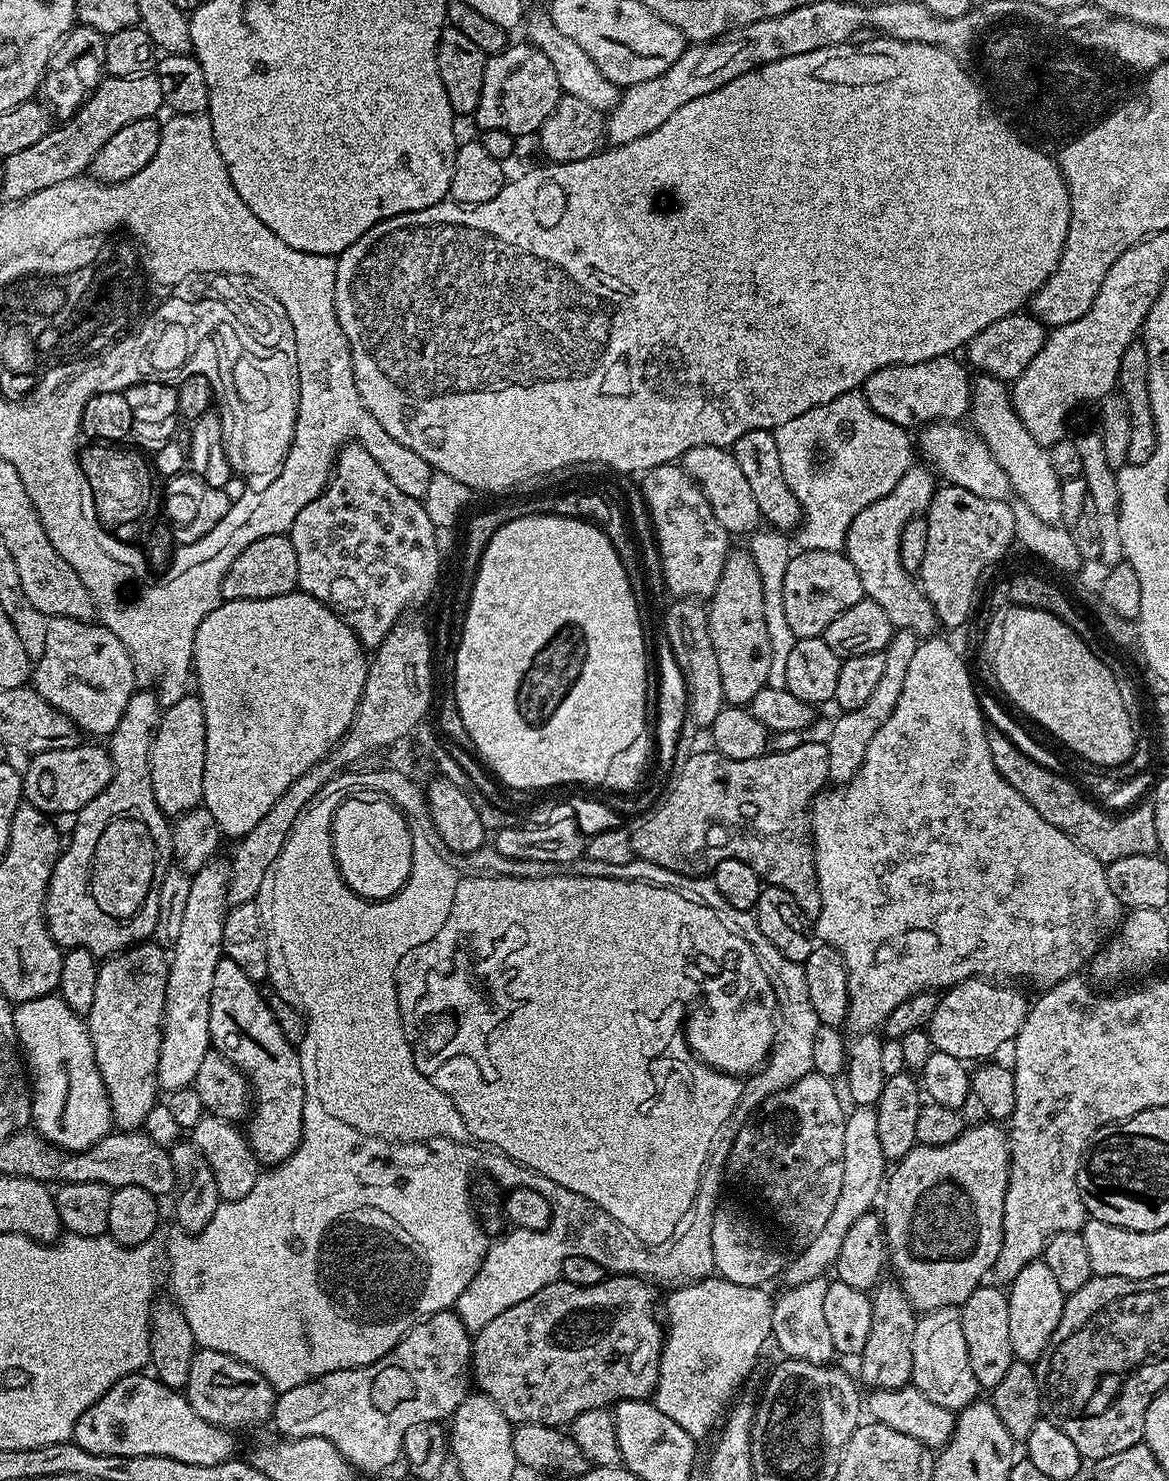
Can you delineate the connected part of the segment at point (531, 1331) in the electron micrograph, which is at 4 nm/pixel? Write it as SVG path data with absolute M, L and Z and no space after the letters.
M616 1274L594 1286L574 1286L558 1278L553 1284L542 1286L542 1290L538 1290L538 1294L530 1294L530 1298L526 1298L526 1302L518 1302L514 1306L502 1310L502 1314L498 1314L498 1318L494 1318L494 1322L486 1322L486 1326L482 1326L482 1330L475 1333L472 1341L472 1376L475 1387L485 1396L489 1396L498 1406L498 1410L502 1410L502 1414L506 1414L506 1418L514 1426L526 1423L568 1426L571 1425L574 1418L578 1418L578 1414L582 1414L586 1410L615 1406L620 1400L648 1400L656 1391L660 1373L660 1351L664 1349L666 1335L661 1321L659 1319L656 1321L651 1316L656 1292L648 1283L647 1279L631 1274Z

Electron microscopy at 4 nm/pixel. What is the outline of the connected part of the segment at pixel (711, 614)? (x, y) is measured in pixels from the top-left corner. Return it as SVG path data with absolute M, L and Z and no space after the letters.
M733 547L726 558L726 566L722 566L722 578L718 578L718 586L707 601L708 625L710 626L710 642L714 646L714 655L718 658L718 675L722 678L722 694L729 705L751 705L754 694L768 687L770 662L770 636L767 634L764 600L760 587L759 574L753 564L752 555L747 547Z

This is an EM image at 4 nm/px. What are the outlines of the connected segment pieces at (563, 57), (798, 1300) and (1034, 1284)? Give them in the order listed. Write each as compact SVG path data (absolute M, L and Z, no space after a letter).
M547 11L540 12L537 16L531 16L527 17L522 32L528 35L525 36L527 43L534 45L538 50L542 50L542 54L546 54L546 58L554 66L554 74L558 74L561 93L570 98L579 98L580 101L586 102L586 106L593 108L595 112L601 114L611 112L616 107L617 102L620 101L621 85L606 79L602 70L598 70L598 66L594 66L590 54L586 54L586 50L582 50L582 46L578 46L578 42L574 42L568 35L562 34L562 30L558 30L554 26L551 15Z
M824 1278L802 1282L802 1286L788 1288L779 1297L775 1297L772 1306L772 1334L778 1347L784 1351L785 1357L794 1360L805 1360L811 1364L829 1363L834 1356L830 1342L830 1329L826 1327L824 1317L824 1300L829 1281Z
M1039 1259L1035 1260L1033 1264L1022 1266L1020 1273L1012 1279L1006 1295L1008 1297L1008 1309L1010 1310L1010 1346L1012 1347L1013 1357L1017 1360L1035 1362L1046 1350L1054 1330L1058 1330L1058 1318L1062 1318L1066 1293L1052 1277L1050 1266L1046 1266L1043 1259Z

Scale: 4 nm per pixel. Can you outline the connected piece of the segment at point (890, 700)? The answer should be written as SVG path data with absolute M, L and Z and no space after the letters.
M893 631L892 640L883 651L886 663L880 681L874 685L870 698L862 706L858 706L858 710L841 711L840 717L833 722L832 729L827 729L828 779L833 785L846 784L862 766L862 758L866 758L866 746L870 746L870 738L874 738L874 734L884 725L886 718L890 718L894 706L897 705L898 694L902 694L902 682L906 680L906 669L914 659L917 643L918 637L915 632Z

